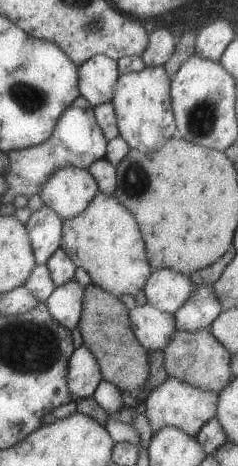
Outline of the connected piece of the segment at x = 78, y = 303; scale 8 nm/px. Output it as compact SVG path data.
M73 277L61 286L55 287L44 304L53 320L63 328L72 331L79 327L83 300L84 290Z

